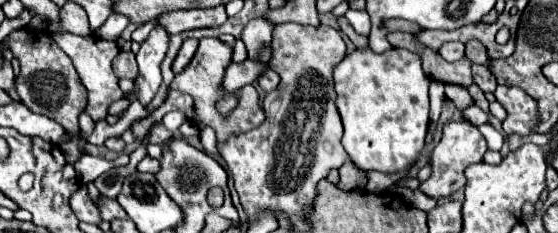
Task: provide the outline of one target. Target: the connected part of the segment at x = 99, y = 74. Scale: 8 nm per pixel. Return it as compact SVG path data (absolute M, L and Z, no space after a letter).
M57 32L57 34L53 34L53 38L59 44L59 48L73 60L73 66L75 66L83 86L87 88L87 108L85 108L85 112L95 122L103 120L107 116L107 108L111 106L111 102L123 98L123 92L117 84L117 76L111 68L113 58L119 54L117 42L101 40L99 36L75 36L75 34L69 34L69 32Z

